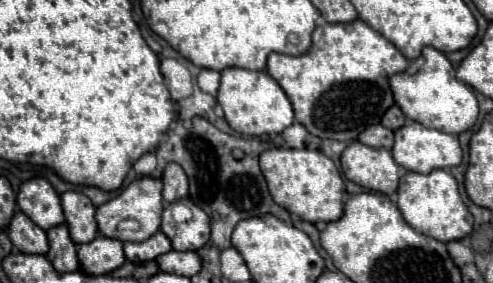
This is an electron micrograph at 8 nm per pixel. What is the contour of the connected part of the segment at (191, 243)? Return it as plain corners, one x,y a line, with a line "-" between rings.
188,197
182,203
192,209
192,219
188,223
174,225
170,207
166,205
164,213
162,213
162,227
160,229
164,231
164,235
168,235
174,251
196,251
210,239
210,219

